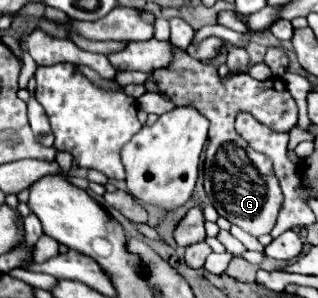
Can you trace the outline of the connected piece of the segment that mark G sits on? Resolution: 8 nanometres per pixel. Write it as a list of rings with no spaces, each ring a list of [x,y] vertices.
[[[175,52],[173,64],[165,70],[161,68],[159,72],[153,72],[153,78],[157,80],[159,90],[177,106],[193,106],[211,122],[205,158],[205,194],[215,206],[217,214],[251,236],[259,238],[269,234],[281,210],[283,194],[275,172],[271,170],[269,158],[253,152],[253,148],[235,132],[233,122],[239,110],[247,110],[261,124],[277,132],[288,133],[297,120],[297,104],[285,88],[283,80],[273,76],[259,82],[249,74],[235,74],[221,80],[215,66],[193,60],[185,52]]]

